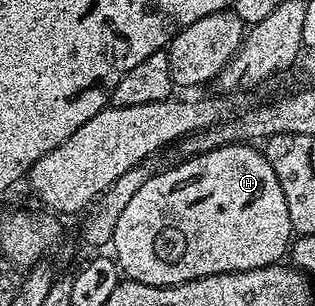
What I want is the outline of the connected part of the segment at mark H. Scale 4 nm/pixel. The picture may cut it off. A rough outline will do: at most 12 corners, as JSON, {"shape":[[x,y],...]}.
{"shape":[[221,146],[141,185],[112,241],[129,281],[281,263],[284,188]]}

